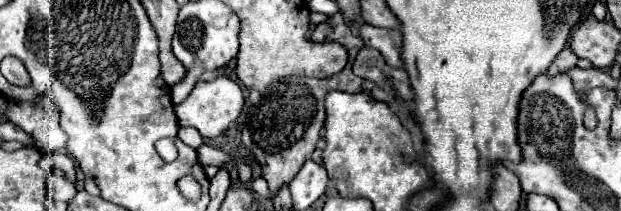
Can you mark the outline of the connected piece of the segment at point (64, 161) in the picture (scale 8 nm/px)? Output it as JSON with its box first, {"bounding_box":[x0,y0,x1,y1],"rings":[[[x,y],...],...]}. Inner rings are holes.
{"bounding_box":[52,153,76,181],"rings":[[[52,153],[52,161],[58,169],[68,173],[68,179],[74,181],[76,179],[76,169],[74,169],[74,161],[66,155],[66,153]]]}

